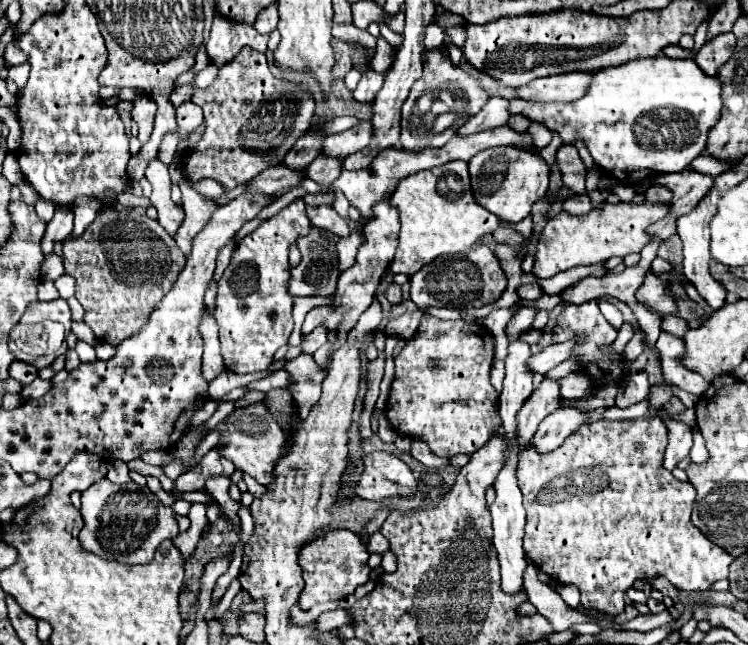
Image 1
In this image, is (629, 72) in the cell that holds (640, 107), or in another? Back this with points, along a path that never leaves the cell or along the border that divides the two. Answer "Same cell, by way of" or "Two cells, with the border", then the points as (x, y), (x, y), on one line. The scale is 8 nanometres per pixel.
Same cell, by way of (643, 90)

